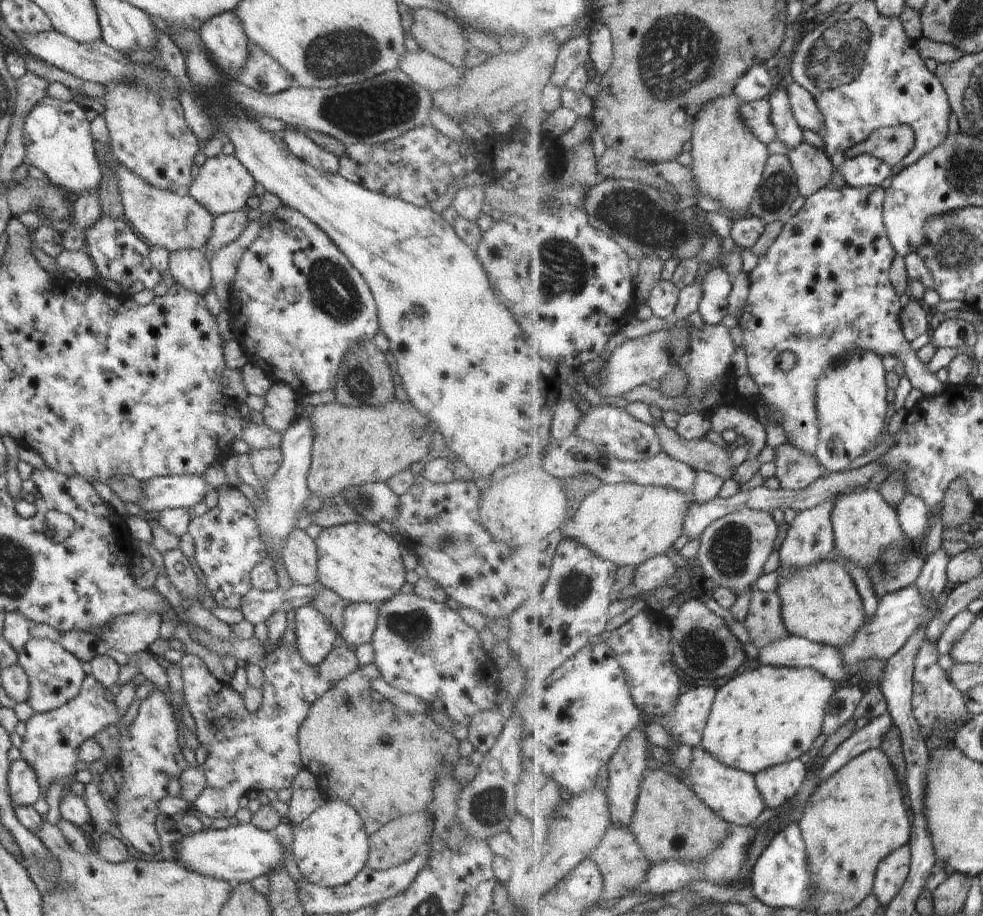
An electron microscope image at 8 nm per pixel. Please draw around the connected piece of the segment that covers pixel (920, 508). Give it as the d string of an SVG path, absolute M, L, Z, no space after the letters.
M907 493L903 501L897 506L903 529L909 538L920 538L930 526L930 509L926 501L912 493Z

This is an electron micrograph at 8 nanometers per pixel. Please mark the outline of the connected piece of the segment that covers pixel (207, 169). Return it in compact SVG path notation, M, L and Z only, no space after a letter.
M220 153L215 157L208 157L199 168L196 180L189 186L189 195L206 207L206 210L209 210L214 216L218 216L241 211L246 207L248 198L253 195L254 183L255 180L248 169L242 166L235 155Z

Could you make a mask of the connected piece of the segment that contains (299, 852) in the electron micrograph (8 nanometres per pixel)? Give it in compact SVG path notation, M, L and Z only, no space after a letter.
M324 797L326 802L308 815L299 825L292 825L292 854L304 880L324 888L336 888L348 884L367 866L369 859L369 835L363 820L350 805L338 799Z

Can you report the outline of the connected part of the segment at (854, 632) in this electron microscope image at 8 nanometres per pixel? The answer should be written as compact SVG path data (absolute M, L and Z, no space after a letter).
M828 558L803 569L778 571L777 591L783 598L783 617L792 635L798 635L817 643L839 647L851 645L859 636L859 630L869 619L864 610L864 600L859 586L849 568L842 561Z

